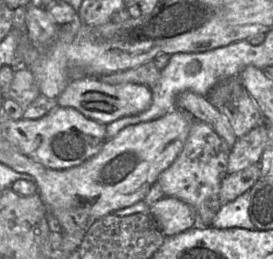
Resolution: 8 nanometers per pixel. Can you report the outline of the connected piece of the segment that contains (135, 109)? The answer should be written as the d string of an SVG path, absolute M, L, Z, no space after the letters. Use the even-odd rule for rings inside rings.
M80 76L69 81L64 91L57 98L60 107L78 110L88 119L109 124L117 119L138 115L146 111L152 103L152 90L135 83L108 84L96 76Z

